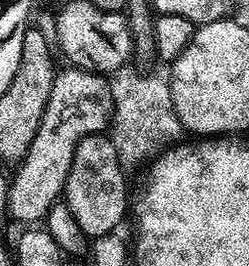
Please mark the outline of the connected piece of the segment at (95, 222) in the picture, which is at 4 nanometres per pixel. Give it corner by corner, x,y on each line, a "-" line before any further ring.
92,133
90,137
85,137
75,147
75,155
71,159
71,171
67,175
63,202
70,209
75,217
75,222
89,239
95,237
108,237
114,232
113,229
125,217
125,208
129,205
129,189
125,186
126,170
121,164
119,155
115,151
115,143
112,136
105,133

